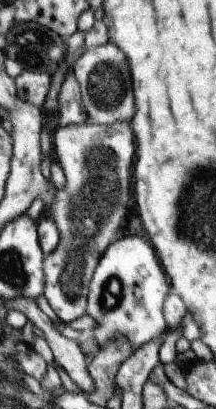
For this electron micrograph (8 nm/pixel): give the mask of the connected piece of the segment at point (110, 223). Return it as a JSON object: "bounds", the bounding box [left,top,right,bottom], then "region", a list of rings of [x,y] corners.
{"bounds":[44,122,136,321],"region":[[[90,122],[80,125],[59,125],[52,132],[52,153],[64,172],[64,187],[54,188],[56,201],[52,205],[52,219],[60,234],[58,247],[44,255],[44,291],[48,304],[60,321],[76,320],[87,314],[87,297],[93,271],[98,267],[100,258],[108,249],[128,205],[134,205],[134,194],[130,191],[130,169],[136,155],[134,135],[128,123],[96,125]]]}

